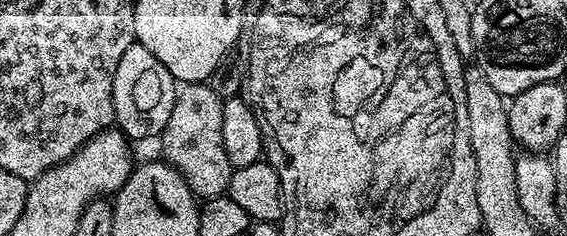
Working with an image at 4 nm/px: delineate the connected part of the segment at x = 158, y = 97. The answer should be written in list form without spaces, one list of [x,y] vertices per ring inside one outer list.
[[[135,41],[129,48],[125,48],[125,56],[121,56],[121,64],[117,64],[117,72],[113,76],[114,125],[131,140],[158,139],[169,124],[176,93],[177,83],[165,64],[161,64],[161,60],[157,60],[149,48]]]

